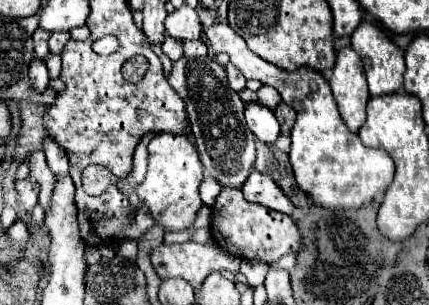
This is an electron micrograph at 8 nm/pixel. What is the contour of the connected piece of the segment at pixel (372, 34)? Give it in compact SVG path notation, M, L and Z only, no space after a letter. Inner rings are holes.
M361 22L357 26L357 30L351 34L351 48L363 60L363 68L365 68L365 74L367 74L371 96L403 92L403 74L405 74L403 52L389 40L389 36L379 26L373 26L369 22Z

